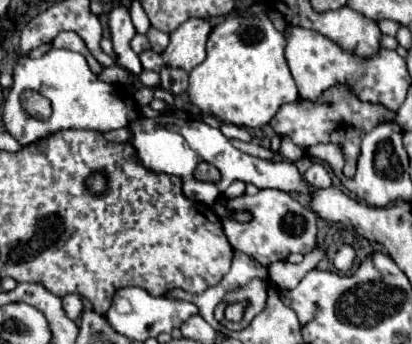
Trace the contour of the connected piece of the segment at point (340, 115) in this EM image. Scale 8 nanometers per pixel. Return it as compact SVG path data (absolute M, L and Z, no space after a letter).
M335 84L333 88L327 88L321 92L321 96L311 102L305 98L297 98L295 102L283 104L275 118L269 122L269 126L279 134L291 138L301 148L311 148L321 142L339 144L341 152L345 156L345 176L353 178L357 170L357 158L361 154L361 138L373 130L381 122L391 122L395 112L389 112L383 104L369 104L363 100L357 100L357 94L349 84Z

